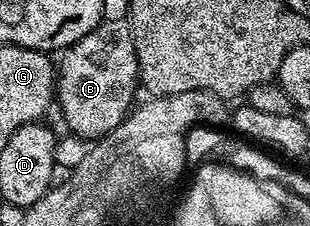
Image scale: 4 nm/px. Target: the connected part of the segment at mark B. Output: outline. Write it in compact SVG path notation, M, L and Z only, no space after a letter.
M108 16L89 35L75 45L70 45L62 54L63 62L57 65L57 109L63 112L63 121L77 137L100 139L111 133L131 113L135 97L135 85L140 84L139 64L133 47L130 20Z

